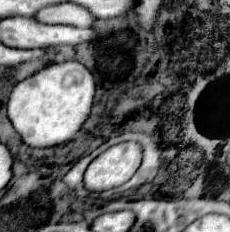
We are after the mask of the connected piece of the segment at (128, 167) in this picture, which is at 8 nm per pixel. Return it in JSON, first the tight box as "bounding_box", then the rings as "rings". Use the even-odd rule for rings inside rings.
{"bounding_box":[84,141,142,193],"rings":[[[124,141],[102,151],[86,169],[84,185],[88,191],[100,193],[126,183],[142,161],[142,147],[136,141]]]}

